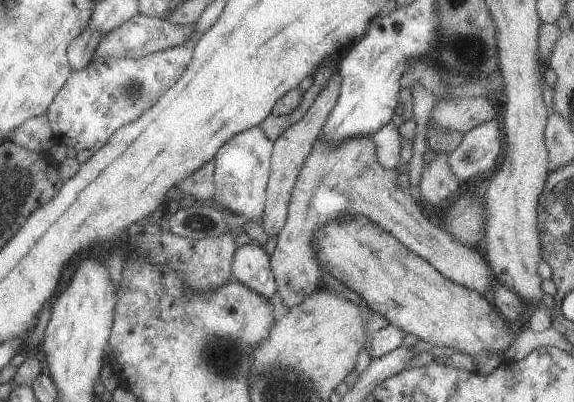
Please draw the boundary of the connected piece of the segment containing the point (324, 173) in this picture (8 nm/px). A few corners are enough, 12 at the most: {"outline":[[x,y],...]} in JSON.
{"outline":[[372,136],[313,140],[270,256],[288,309],[322,286],[310,239],[367,217],[489,298],[489,264],[431,224]]}

